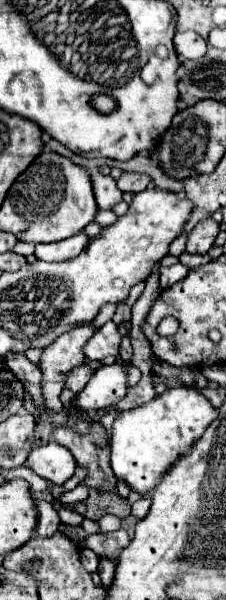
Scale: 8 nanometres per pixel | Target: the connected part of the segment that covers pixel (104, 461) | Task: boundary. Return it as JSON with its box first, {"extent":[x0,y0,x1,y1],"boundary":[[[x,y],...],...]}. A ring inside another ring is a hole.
{"extent":[54,423,116,491],"boundary":[[[90,423],[90,433],[86,437],[80,437],[72,429],[56,429],[54,439],[74,455],[78,465],[88,467],[88,487],[102,489],[106,485],[106,491],[116,491],[116,477],[110,467],[110,447],[106,445],[104,427],[100,423]]]}

